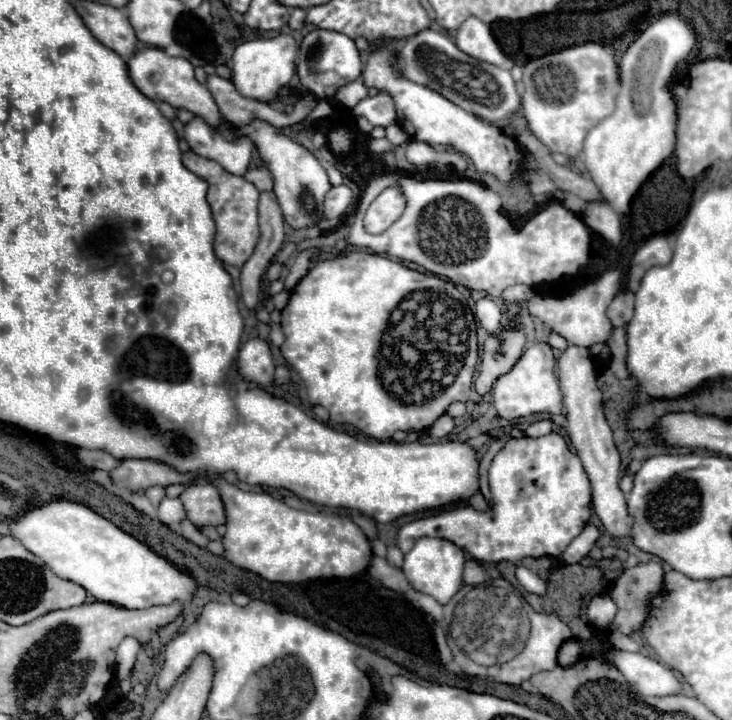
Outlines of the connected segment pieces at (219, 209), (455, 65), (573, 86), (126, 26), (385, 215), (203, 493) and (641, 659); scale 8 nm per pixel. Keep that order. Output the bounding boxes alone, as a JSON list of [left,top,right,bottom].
[[182,151,258,267],[398,29,528,133],[524,41,618,157],[74,1,138,59],[364,187,404,225],[180,483,226,527],[610,647,682,695]]

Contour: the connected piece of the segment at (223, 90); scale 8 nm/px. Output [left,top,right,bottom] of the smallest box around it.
[206,75,290,125]

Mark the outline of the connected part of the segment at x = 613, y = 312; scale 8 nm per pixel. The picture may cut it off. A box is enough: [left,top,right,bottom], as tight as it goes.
[608,291,634,327]

